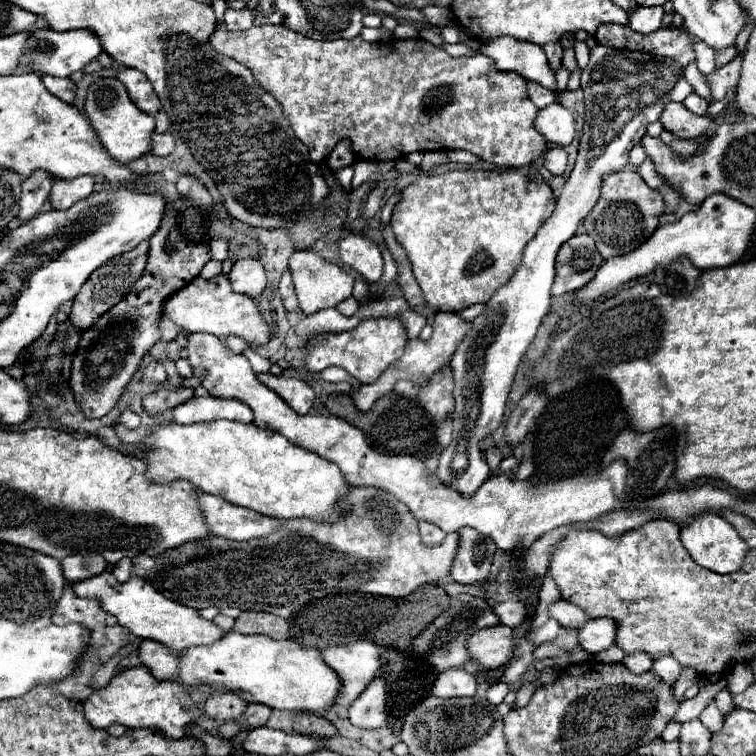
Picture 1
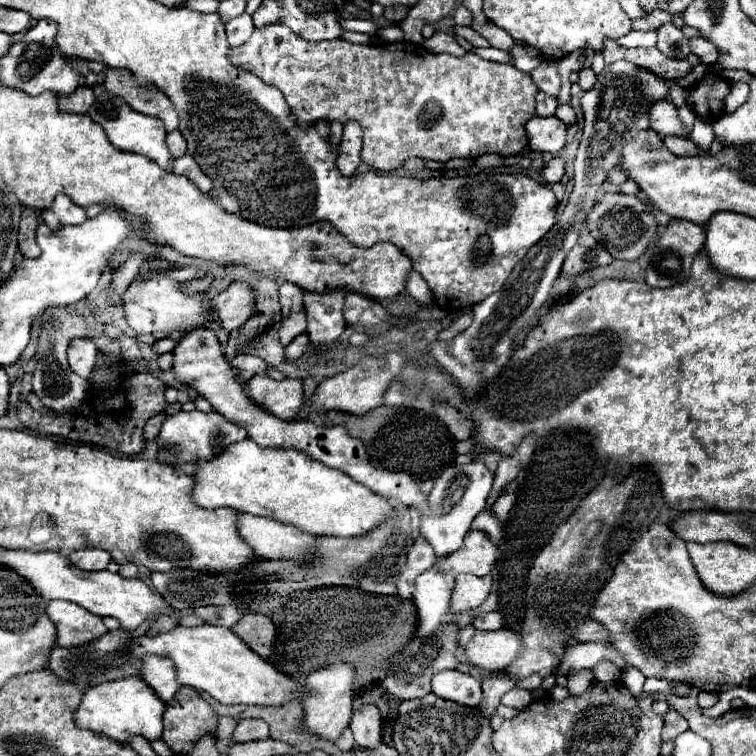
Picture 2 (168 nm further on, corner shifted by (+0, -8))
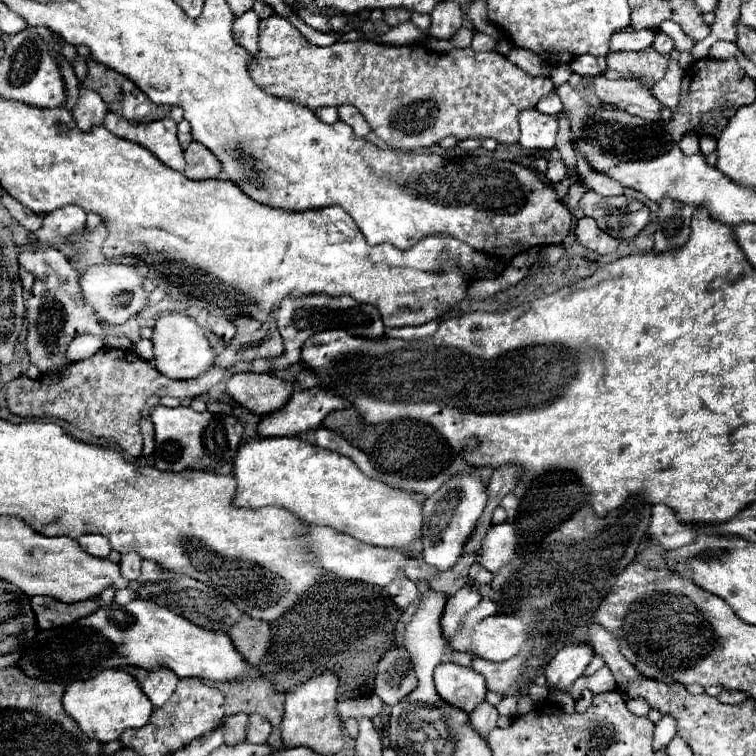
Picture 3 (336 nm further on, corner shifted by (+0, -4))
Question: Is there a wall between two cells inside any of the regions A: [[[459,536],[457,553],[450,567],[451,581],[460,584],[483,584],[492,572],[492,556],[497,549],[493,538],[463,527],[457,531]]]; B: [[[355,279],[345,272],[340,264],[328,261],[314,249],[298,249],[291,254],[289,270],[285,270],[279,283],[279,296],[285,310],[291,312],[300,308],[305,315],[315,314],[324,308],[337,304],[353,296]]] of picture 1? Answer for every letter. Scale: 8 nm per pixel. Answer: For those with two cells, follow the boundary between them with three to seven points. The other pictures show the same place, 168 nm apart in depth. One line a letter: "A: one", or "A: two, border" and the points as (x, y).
A: one
B: two, border (289, 270), (294, 289), (299, 307)

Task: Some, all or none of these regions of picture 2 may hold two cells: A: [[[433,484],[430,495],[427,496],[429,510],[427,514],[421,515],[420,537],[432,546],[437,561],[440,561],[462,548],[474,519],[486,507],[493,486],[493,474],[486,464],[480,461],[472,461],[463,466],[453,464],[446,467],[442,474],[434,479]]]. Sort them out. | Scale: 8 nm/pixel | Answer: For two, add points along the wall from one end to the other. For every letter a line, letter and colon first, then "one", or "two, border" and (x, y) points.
A: one

